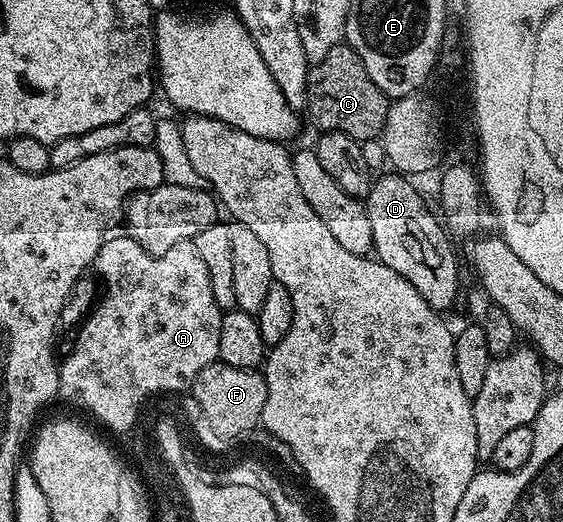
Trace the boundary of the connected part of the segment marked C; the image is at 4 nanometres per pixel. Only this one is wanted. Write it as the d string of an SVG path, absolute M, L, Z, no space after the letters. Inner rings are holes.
M347 42L337 44L320 62L310 67L303 112L304 115L309 115L310 122L321 132L342 132L362 142L376 141L384 130L390 103L390 97L386 96L383 90L379 90L375 82L371 82L371 74L367 74L367 66L363 66L359 54Z

